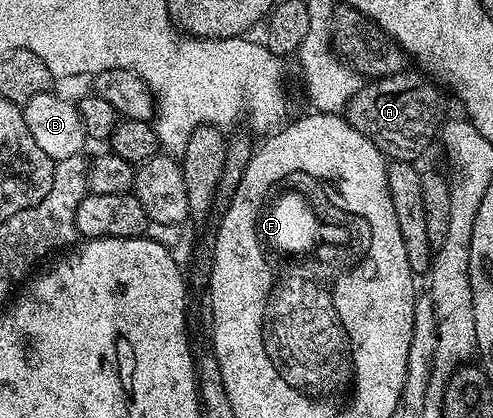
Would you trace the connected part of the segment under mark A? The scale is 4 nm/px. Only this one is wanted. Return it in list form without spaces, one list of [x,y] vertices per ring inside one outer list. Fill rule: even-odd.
[[[406,71],[362,84],[343,110],[348,125],[355,127],[382,155],[395,161],[416,162],[417,157],[423,156],[429,144],[434,144],[446,116],[442,86],[427,79],[424,72],[416,72]]]

